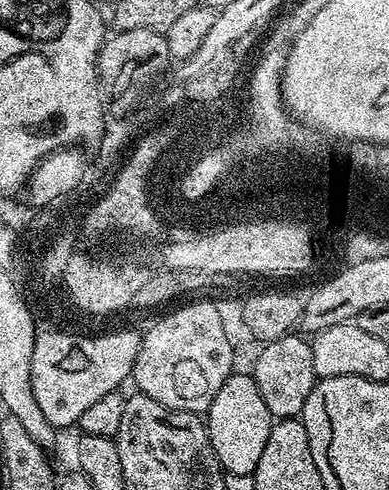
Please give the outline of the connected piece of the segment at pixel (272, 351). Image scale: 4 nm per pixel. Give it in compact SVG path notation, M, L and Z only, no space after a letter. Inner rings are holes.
M291 333L271 343L261 344L260 350L262 352L254 359L252 374L260 389L260 397L264 397L264 405L268 405L275 420L301 416L304 401L308 401L308 393L312 393L316 382L310 339Z

